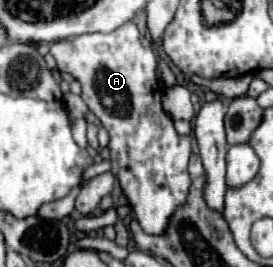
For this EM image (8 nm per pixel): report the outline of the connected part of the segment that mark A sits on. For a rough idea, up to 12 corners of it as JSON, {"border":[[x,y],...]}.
{"border":[[133,21],[51,45],[109,131],[141,229],[187,199],[191,139]]}

